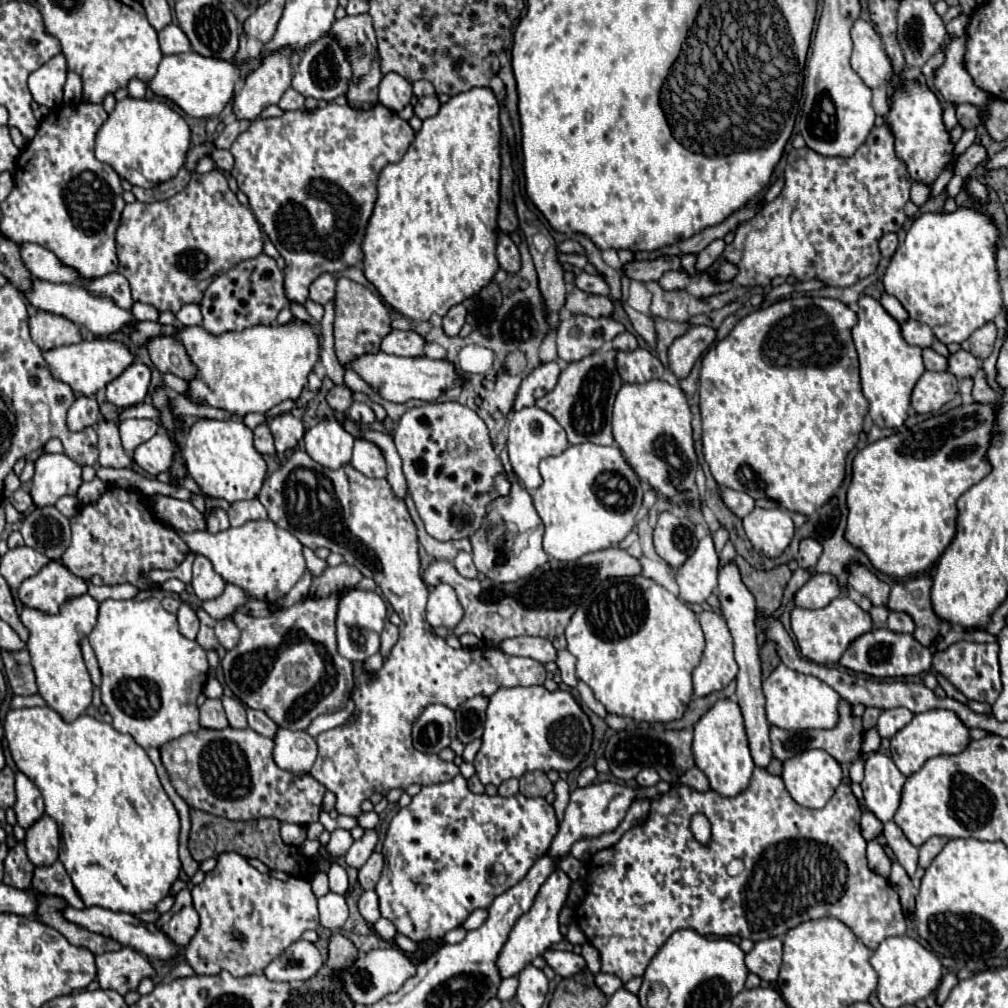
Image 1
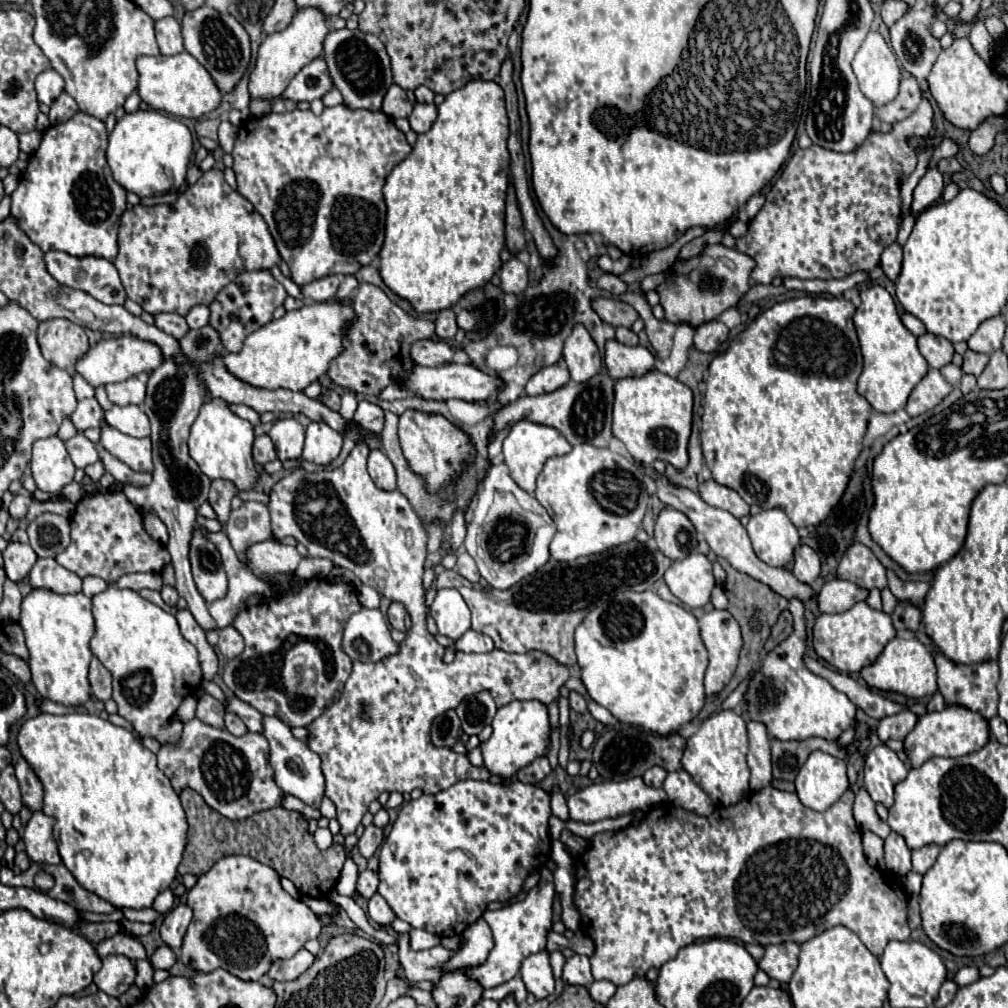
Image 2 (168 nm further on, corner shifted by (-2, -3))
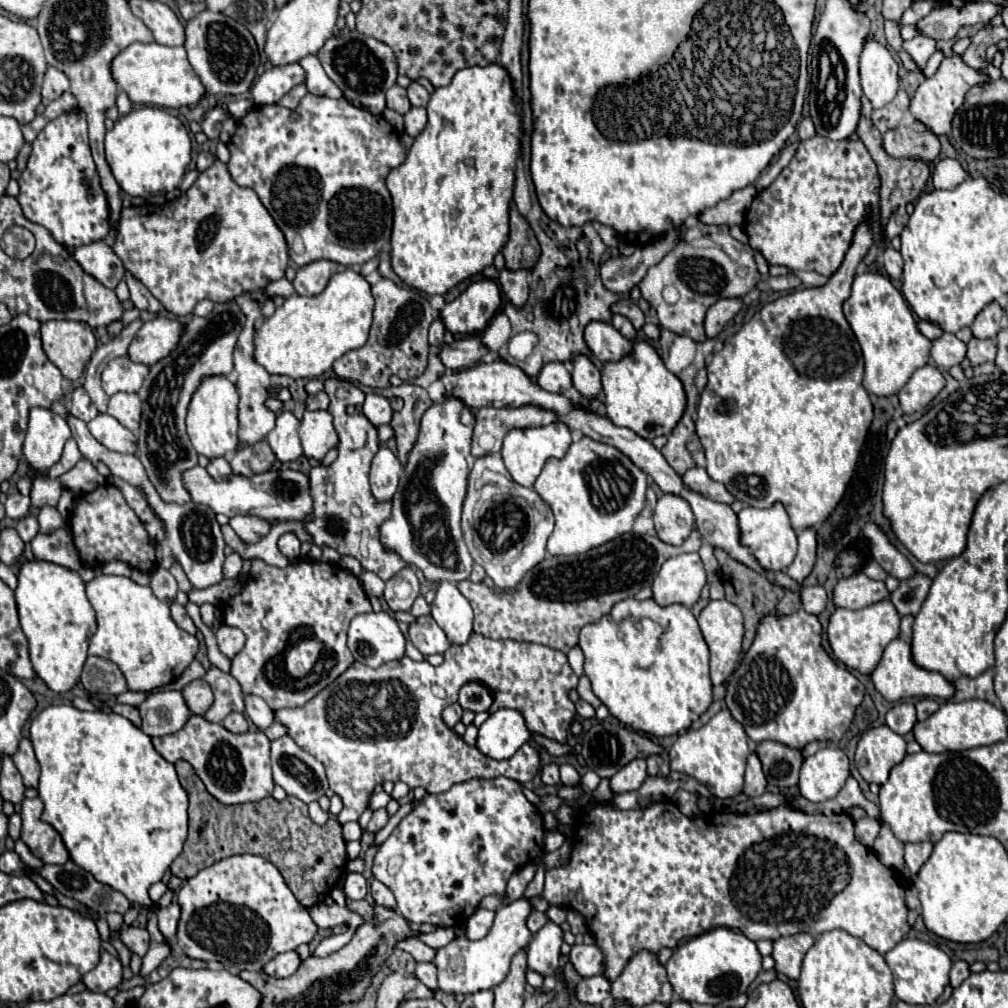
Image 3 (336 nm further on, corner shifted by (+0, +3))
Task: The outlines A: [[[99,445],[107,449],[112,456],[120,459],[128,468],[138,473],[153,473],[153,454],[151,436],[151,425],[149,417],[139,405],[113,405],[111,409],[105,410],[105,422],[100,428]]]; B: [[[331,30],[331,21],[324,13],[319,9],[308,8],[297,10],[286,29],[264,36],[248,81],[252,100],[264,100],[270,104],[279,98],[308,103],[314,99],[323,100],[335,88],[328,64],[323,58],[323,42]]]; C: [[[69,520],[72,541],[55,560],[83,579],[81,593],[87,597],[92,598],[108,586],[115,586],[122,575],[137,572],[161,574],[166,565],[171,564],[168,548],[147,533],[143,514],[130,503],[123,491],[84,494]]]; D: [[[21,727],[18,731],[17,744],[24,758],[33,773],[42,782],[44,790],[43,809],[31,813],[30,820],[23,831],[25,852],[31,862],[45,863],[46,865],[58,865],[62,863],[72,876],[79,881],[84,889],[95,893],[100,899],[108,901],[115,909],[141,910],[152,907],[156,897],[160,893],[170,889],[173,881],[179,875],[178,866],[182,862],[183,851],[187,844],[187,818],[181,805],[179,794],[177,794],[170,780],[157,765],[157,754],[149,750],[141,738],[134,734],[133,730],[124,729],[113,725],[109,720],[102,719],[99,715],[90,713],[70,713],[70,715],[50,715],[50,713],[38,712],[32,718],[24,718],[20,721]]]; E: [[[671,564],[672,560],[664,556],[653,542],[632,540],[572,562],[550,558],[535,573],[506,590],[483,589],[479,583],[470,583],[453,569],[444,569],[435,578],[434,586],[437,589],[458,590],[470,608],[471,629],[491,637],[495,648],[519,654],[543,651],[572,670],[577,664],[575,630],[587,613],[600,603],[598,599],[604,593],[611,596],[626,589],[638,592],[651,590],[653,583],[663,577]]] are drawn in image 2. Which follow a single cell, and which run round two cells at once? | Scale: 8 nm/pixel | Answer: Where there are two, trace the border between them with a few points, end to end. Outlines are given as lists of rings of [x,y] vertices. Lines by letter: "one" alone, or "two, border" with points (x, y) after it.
A: two, border (104, 422), (129, 436), (136, 436), (138, 438), (146, 436), (148, 438)
B: two, border (322, 56), (318, 55), (309, 61), (287, 84), (287, 87), (280, 95), (281, 97)
C: two, border (83, 579), (88, 575), (99, 576), (109, 585)
D: two, border (41, 811), (48, 814), (54, 821), (52, 834), (62, 862)
E: one

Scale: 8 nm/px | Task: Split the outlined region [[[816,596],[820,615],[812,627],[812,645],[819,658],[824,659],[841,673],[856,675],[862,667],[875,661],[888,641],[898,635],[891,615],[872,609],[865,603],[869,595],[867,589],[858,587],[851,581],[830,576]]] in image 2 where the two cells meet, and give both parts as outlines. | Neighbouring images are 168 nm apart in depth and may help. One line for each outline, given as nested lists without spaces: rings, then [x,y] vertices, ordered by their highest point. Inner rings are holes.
[[[836,576],[828,577],[823,585],[815,596],[820,614],[843,613],[859,601],[865,601],[869,595],[867,589]]]
[[[859,601],[843,613],[822,613],[815,620],[812,627],[812,645],[818,657],[835,670],[854,676],[862,667],[873,663],[888,641],[898,635],[891,615],[872,609],[865,601]]]

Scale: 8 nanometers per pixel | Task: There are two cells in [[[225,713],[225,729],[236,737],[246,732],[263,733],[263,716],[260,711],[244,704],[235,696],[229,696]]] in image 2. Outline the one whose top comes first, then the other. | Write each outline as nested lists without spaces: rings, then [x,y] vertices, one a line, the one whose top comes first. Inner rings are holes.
[[[229,696],[228,705],[226,706],[226,710],[235,713],[242,719],[244,725],[248,729],[248,732],[251,733],[263,733],[263,716],[260,711],[252,708],[251,705],[244,704],[244,701],[238,699],[235,696]]]
[[[227,710],[225,713],[225,729],[236,737],[248,732],[248,729],[246,728],[246,725],[244,725],[244,722],[242,722],[242,719],[240,719],[240,717],[235,713]]]

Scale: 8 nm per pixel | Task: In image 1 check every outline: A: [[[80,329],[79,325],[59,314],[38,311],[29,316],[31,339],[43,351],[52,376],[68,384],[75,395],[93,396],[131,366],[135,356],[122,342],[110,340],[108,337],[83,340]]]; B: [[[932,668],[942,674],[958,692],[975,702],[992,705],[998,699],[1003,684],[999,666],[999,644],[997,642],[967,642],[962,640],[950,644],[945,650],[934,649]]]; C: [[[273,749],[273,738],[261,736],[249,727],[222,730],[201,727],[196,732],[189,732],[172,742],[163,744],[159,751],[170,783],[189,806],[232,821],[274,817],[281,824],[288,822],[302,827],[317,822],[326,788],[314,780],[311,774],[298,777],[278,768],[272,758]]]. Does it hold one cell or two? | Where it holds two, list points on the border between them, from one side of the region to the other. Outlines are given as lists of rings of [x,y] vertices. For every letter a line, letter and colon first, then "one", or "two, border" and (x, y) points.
A: two, border (82, 340), (67, 345), (59, 345), (43, 352)
B: one
C: one

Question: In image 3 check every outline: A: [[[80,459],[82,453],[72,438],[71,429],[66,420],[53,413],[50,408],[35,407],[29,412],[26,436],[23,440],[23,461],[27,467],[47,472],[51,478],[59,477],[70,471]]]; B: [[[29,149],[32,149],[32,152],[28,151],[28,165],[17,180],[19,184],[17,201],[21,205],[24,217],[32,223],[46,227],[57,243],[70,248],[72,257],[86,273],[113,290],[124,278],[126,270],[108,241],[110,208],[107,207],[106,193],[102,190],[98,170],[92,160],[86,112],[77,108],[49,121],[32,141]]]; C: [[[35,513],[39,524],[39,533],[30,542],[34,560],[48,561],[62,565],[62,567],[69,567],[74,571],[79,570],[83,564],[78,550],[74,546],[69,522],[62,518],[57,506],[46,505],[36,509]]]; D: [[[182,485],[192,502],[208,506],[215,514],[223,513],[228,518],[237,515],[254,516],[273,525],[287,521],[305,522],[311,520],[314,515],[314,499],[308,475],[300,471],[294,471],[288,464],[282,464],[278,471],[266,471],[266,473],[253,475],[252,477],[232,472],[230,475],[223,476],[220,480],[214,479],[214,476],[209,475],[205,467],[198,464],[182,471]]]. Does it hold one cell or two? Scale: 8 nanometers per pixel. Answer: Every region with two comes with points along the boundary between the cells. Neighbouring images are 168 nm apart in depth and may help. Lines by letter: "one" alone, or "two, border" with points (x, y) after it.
A: two, border (71, 438), (63, 445), (59, 459), (47, 472)
B: two, border (107, 240), (94, 240), (70, 248)
C: two, border (66, 521), (58, 528), (49, 532), (39, 532)
D: one

